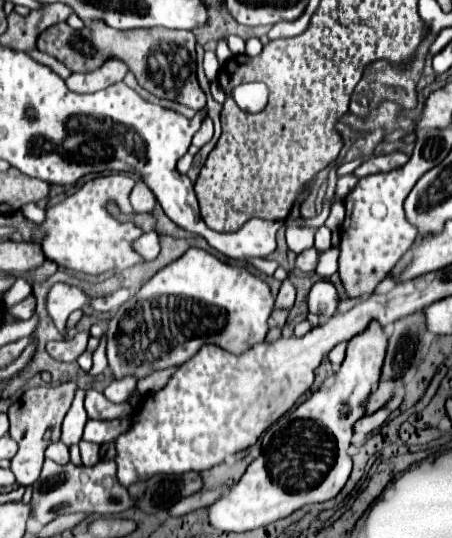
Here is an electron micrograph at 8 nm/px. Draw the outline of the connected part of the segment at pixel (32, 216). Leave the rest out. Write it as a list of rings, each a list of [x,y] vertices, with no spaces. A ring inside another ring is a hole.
[[[28,203],[24,205],[20,212],[31,221],[34,221],[35,223],[42,223],[45,219],[45,210],[39,208],[34,203]]]

